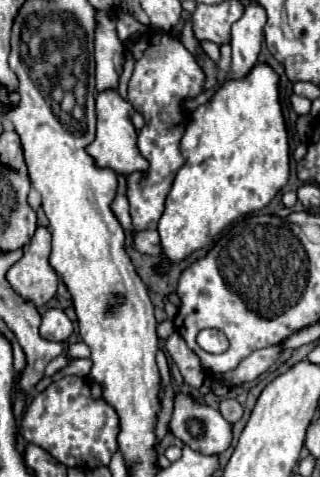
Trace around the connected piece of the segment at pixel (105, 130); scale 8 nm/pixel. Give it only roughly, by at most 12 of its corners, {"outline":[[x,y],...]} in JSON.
{"outline":[[115,88],[97,92],[95,164],[145,172],[135,112]]}

